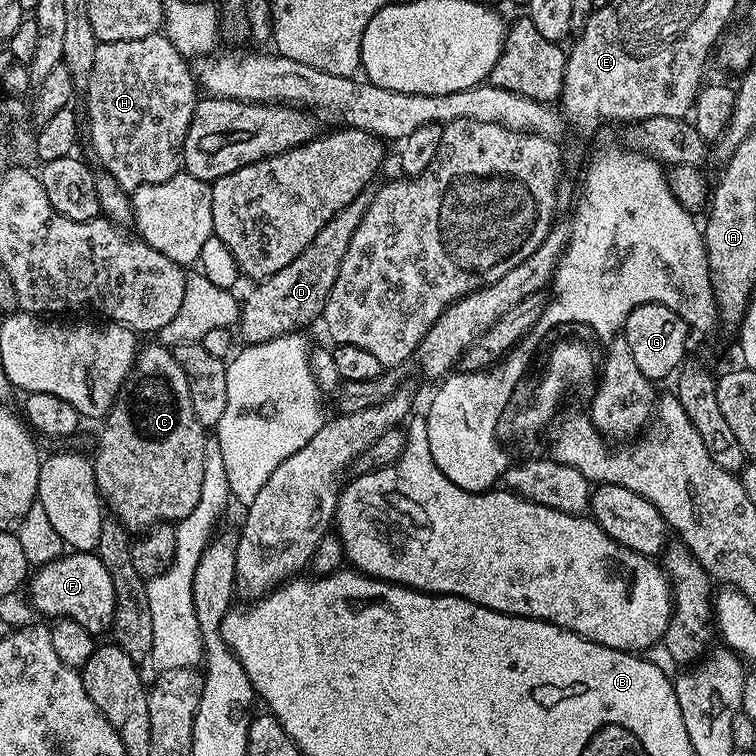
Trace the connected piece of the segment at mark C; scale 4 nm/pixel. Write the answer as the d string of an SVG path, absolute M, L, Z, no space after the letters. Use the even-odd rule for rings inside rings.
M155 343L145 348L143 345L137 351L131 374L116 395L112 409L103 417L100 453L94 456L92 465L103 503L132 534L143 533L155 524L186 518L186 514L198 506L198 498L202 498L206 430L198 422L198 414L194 414L194 406L190 402L190 382L186 382L186 374L182 374L182 366L178 366L175 351L163 343Z

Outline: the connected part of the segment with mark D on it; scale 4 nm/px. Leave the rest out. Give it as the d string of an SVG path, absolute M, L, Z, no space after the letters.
M364 194L354 198L354 202L347 204L337 216L330 218L330 222L326 222L326 226L322 226L322 230L318 230L314 242L310 242L310 246L306 246L306 250L302 250L302 254L298 254L298 258L294 258L290 266L282 266L278 274L270 274L266 279L259 281L253 287L256 289L248 297L243 297L238 321L238 336L245 345L261 344L279 336L289 336L291 332L300 332L307 324L312 324L315 320L317 323L323 317L324 307L330 298L330 290L334 286L334 278L338 278L342 258L346 258L346 246L350 246L350 238L354 238L354 230L358 230L358 222L362 222L368 209L368 202L369 197Z

